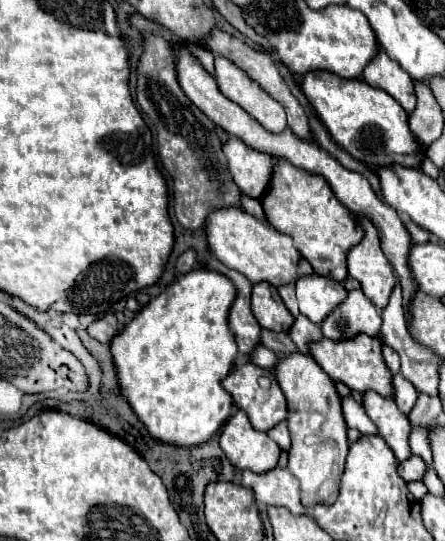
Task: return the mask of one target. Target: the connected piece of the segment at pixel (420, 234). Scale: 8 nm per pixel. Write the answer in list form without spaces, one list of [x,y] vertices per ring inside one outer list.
[[[407,221],[405,225],[407,225],[407,231],[409,231],[413,243],[425,243],[425,241],[429,241],[429,233],[425,229],[417,227],[413,221]]]

